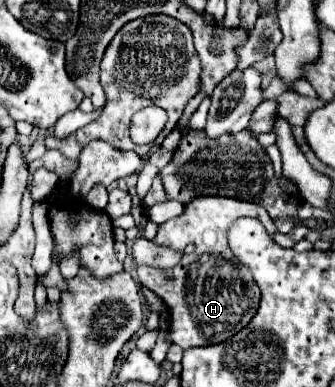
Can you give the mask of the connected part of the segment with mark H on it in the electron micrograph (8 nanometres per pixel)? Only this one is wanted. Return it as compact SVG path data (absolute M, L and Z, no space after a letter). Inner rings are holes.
M195 197L191 205L185 205L179 217L165 221L153 237L155 245L167 245L171 249L183 251L189 243L195 243L195 255L183 255L179 265L163 275L159 275L159 271L151 269L149 265L139 265L137 277L143 287L159 295L169 307L167 311L173 321L171 339L181 349L223 343L237 331L241 331L257 313L261 297L259 287L255 285L253 275L239 271L237 259L227 245L227 229L237 217L259 219L281 247L293 247L309 231L305 225L295 225L287 235L281 235L269 213L259 203L239 201L231 197ZM167 277L173 277L173 281L167 281Z

